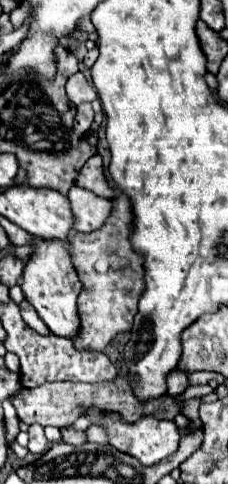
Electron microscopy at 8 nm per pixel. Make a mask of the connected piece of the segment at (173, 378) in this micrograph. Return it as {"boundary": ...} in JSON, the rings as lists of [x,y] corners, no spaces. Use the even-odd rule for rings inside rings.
{"boundary":[[[171,372],[167,378],[167,394],[183,394],[187,388],[187,374],[185,372]]]}

